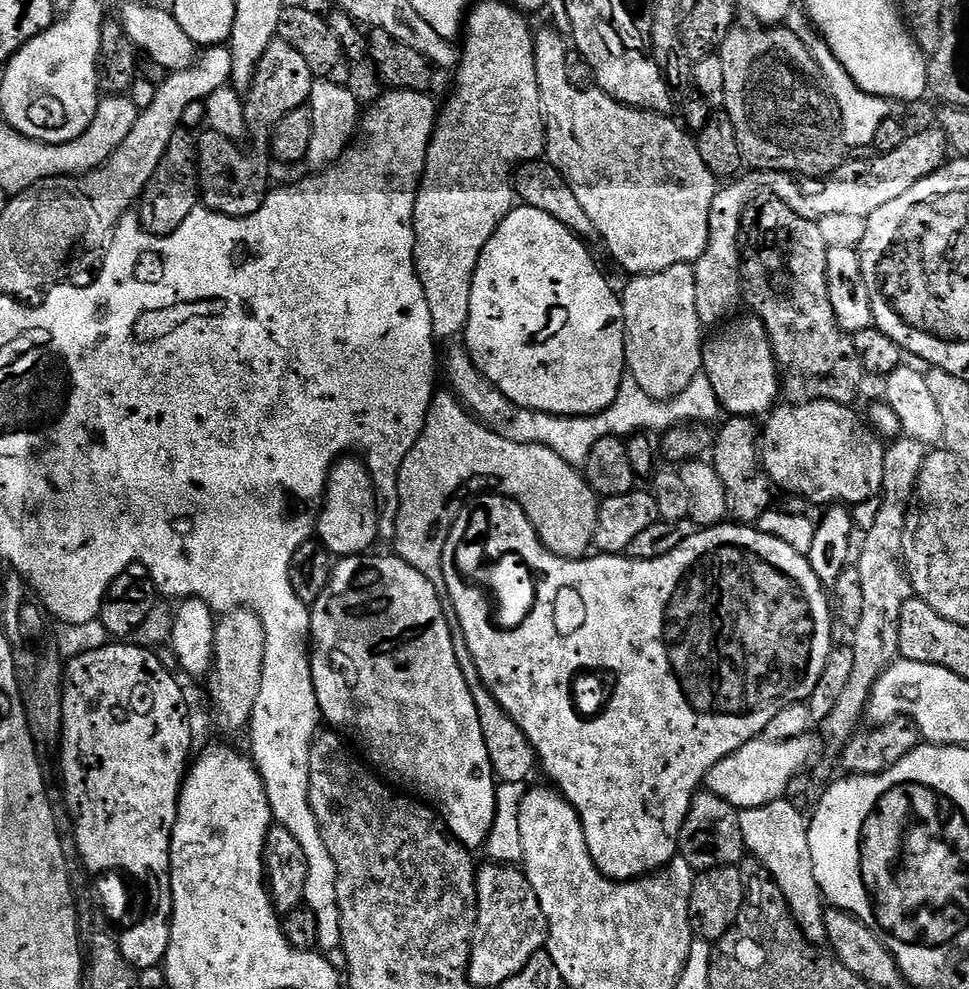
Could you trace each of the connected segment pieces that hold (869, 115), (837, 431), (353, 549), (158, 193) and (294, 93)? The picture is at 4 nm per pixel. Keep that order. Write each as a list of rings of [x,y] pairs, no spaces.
[[[811,22],[803,23],[793,23],[791,25],[792,33],[808,47],[810,54],[816,59],[816,64],[820,67],[820,74],[823,83],[826,85],[826,91],[838,113],[840,132],[844,136],[845,145],[849,149],[871,149],[874,142],[874,133],[878,131],[878,126],[882,126],[882,122],[893,119],[893,101],[863,92],[854,82],[854,78],[850,78],[850,74],[846,74],[846,66],[842,66],[842,62],[838,62],[838,58],[834,58],[830,46],[824,41],[824,36],[816,29],[815,24]]]
[[[812,400],[808,404],[793,404],[791,402],[785,403],[785,408],[776,406],[767,413],[766,421],[762,424],[762,431],[758,436],[758,443],[760,445],[760,463],[764,465],[765,472],[768,473],[769,481],[781,493],[792,493],[794,495],[802,495],[810,498],[811,503],[816,506],[832,506],[839,502],[844,506],[853,506],[852,504],[864,504],[868,499],[879,497],[880,487],[882,486],[882,466],[884,465],[884,449],[886,447],[885,441],[877,436],[872,431],[871,427],[862,419],[856,412],[851,412],[853,409],[847,404],[839,404],[838,402],[830,402],[829,400]]]
[[[340,458],[333,464],[328,472],[328,484],[324,488],[324,499],[318,513],[318,540],[323,544],[333,557],[363,556],[369,551],[368,548],[376,540],[380,532],[380,512],[376,509],[378,490],[372,485],[372,476],[368,472],[363,459]]]
[[[181,130],[170,138],[158,168],[146,182],[144,192],[138,201],[140,225],[155,236],[168,236],[198,207],[200,191],[200,170],[198,167],[198,140],[191,131]]]
[[[274,39],[266,46],[262,62],[256,67],[256,79],[246,93],[244,103],[244,120],[248,123],[248,132],[258,139],[267,141],[272,131],[286,118],[286,114],[295,108],[305,107],[312,92],[314,73],[306,66],[306,58],[294,50],[282,39]]]

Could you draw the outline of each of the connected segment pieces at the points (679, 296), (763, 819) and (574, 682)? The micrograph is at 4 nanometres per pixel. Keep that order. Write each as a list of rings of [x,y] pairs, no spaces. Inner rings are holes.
[[[679,264],[678,266],[670,266],[661,272],[636,274],[629,280],[632,281],[625,286],[624,292],[622,288],[622,303],[624,305],[624,362],[627,371],[630,373],[631,379],[636,380],[638,386],[642,386],[642,390],[646,390],[646,394],[650,394],[650,398],[654,398],[655,400],[672,400],[678,394],[682,394],[686,390],[686,386],[690,386],[690,382],[694,382],[696,376],[701,375],[704,366],[706,338],[704,338],[705,329],[698,318],[698,306],[694,298],[694,290],[696,289],[695,267],[692,264]]]
[[[785,798],[766,806],[743,809],[740,812],[742,838],[751,859],[762,862],[762,866],[770,870],[774,882],[778,882],[778,890],[782,890],[782,898],[786,898],[786,906],[790,906],[790,914],[802,934],[811,944],[824,946],[828,944],[824,917],[826,901],[818,886],[818,878],[814,878],[814,854],[810,854],[808,837],[810,820],[803,815],[801,809],[792,806]]]
[[[484,494],[479,499],[481,500],[473,506],[472,512],[468,509],[468,506],[461,507],[460,511],[457,512],[456,521],[444,551],[444,573],[448,587],[447,599],[450,601],[450,608],[454,613],[458,630],[466,638],[466,646],[470,646],[474,666],[478,666],[478,674],[482,678],[486,690],[490,690],[490,694],[500,703],[502,710],[506,710],[509,720],[512,720],[517,728],[520,728],[526,734],[530,746],[536,751],[536,759],[542,772],[544,768],[545,774],[553,780],[549,781],[554,785],[556,791],[562,793],[570,802],[570,806],[574,806],[580,813],[580,821],[586,834],[586,846],[590,850],[590,858],[594,858],[594,866],[598,866],[602,875],[618,881],[638,880],[647,877],[649,874],[655,874],[678,854],[680,831],[682,830],[682,822],[686,822],[686,810],[690,810],[690,802],[693,796],[696,795],[701,785],[707,781],[710,769],[718,762],[722,762],[722,758],[734,754],[734,750],[738,750],[744,744],[748,744],[751,740],[757,739],[763,734],[766,726],[770,726],[770,721],[778,715],[778,710],[786,710],[786,706],[791,704],[803,704],[808,701],[810,694],[814,694],[814,686],[818,686],[818,678],[822,678],[822,670],[826,670],[826,658],[830,658],[834,647],[834,639],[832,640],[834,608],[830,603],[829,593],[826,591],[824,583],[818,578],[818,574],[814,574],[805,553],[794,550],[794,546],[786,546],[786,542],[761,532],[759,527],[756,526],[741,526],[735,522],[725,522],[716,525],[714,528],[700,528],[694,535],[688,536],[686,542],[682,542],[682,546],[678,546],[678,550],[670,550],[670,554],[653,560],[633,560],[624,554],[592,554],[587,558],[568,560],[564,556],[554,554],[540,541],[530,518],[522,510],[522,506],[518,506],[518,502],[499,494]],[[583,672],[612,672],[612,677],[608,680],[609,686],[612,687],[612,693],[605,698],[604,705],[597,712],[580,712],[583,710],[584,704],[582,701],[576,700],[576,695],[579,694],[580,687],[584,684]]]

